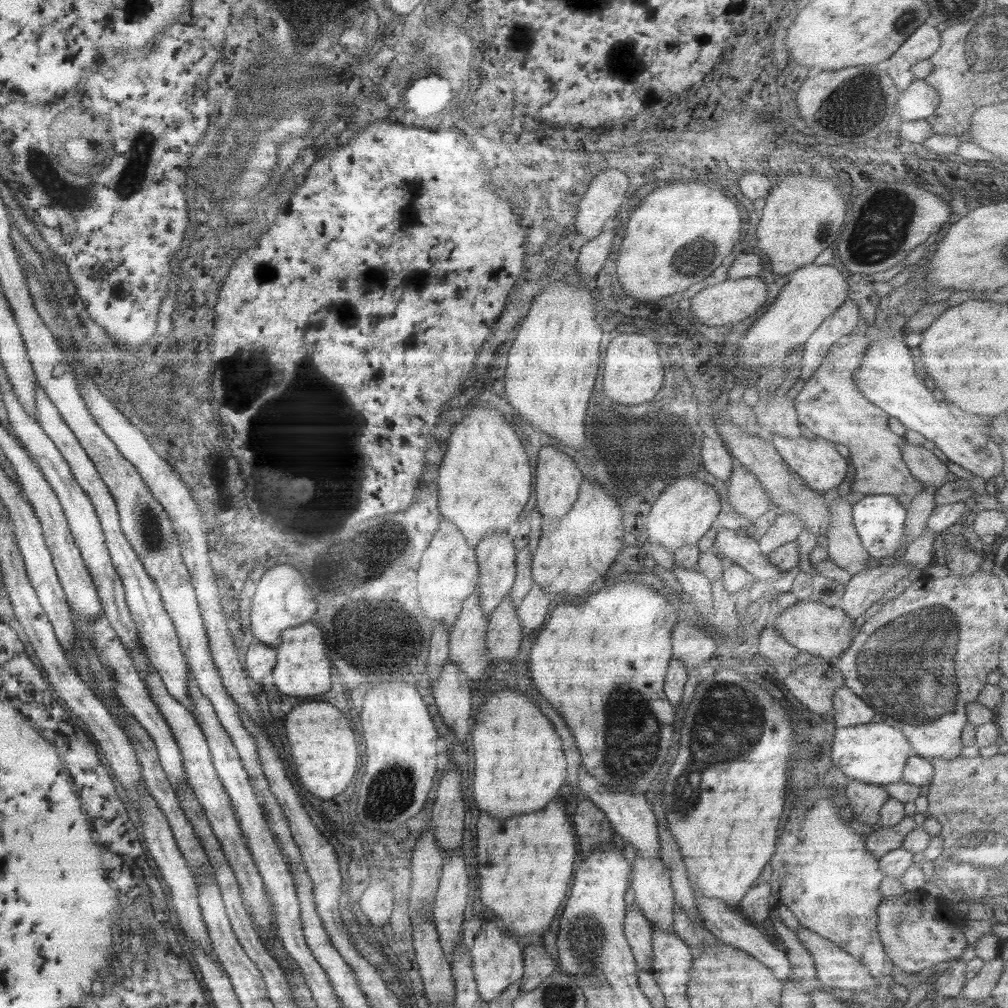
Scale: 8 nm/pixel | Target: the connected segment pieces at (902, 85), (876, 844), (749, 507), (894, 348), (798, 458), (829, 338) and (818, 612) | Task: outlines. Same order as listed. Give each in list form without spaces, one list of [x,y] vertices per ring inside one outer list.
[[[923,23],[893,52],[885,72],[898,92],[907,88],[914,79],[909,72],[910,66],[923,59],[929,59],[938,50],[939,44],[939,32],[935,27]]]
[[[905,816],[891,827],[881,827],[872,831],[870,836],[864,839],[867,852],[878,860],[889,850],[896,850],[902,846],[903,837],[917,825],[913,817]]]
[[[735,460],[725,483],[727,503],[746,520],[757,520],[771,507],[769,497],[763,492],[759,481]]]
[[[870,335],[869,346],[865,348],[854,373],[859,393],[872,406],[899,420],[905,430],[921,434],[925,441],[941,450],[953,464],[961,466],[972,476],[990,482],[996,480],[1002,469],[1002,456],[997,439],[986,428],[987,418],[965,414],[959,408],[943,402],[943,398],[933,398],[915,373],[909,348],[904,342],[897,342],[897,338],[900,336],[888,335],[885,339],[874,341]]]
[[[773,436],[771,444],[789,469],[811,490],[819,492],[820,495],[831,489],[836,490],[837,485],[845,477],[848,460],[839,455],[833,448],[834,444],[827,440],[821,440],[818,437],[817,440],[808,440],[803,436],[790,440],[781,436]]]
[[[847,296],[847,299],[833,313],[827,315],[823,324],[815,328],[805,341],[801,352],[799,378],[803,378],[803,381],[810,378],[823,361],[827,349],[838,338],[850,333],[858,320],[857,305]]]
[[[797,601],[793,606],[777,612],[773,629],[798,651],[807,652],[819,661],[833,662],[849,646],[853,633],[853,622],[840,608],[825,606],[811,601]]]

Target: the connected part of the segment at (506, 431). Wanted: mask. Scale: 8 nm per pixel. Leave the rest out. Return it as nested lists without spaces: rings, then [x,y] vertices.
[[[469,408],[467,415],[452,425],[437,469],[438,512],[475,548],[487,533],[513,530],[531,492],[531,466],[517,432],[497,409]]]

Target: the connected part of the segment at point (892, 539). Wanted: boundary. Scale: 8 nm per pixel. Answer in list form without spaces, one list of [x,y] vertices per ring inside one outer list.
[[[887,494],[865,495],[851,508],[854,530],[867,554],[871,558],[895,558],[899,556],[899,544],[903,538],[903,523],[906,522],[906,510],[895,497]]]

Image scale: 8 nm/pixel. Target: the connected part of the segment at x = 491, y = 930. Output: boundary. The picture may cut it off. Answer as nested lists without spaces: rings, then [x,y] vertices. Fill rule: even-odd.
[[[497,921],[481,924],[474,940],[468,955],[478,996],[486,1004],[507,989],[507,986],[518,983],[523,970],[522,948],[518,947],[518,939],[508,934]]]

